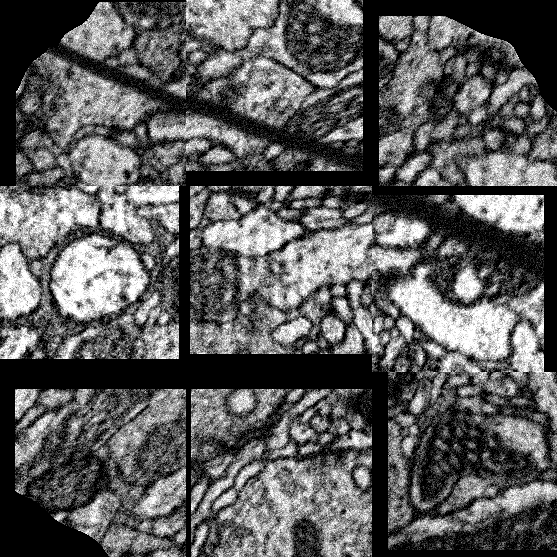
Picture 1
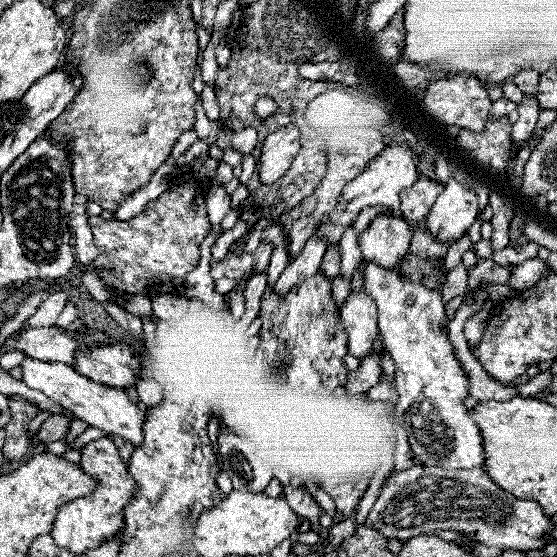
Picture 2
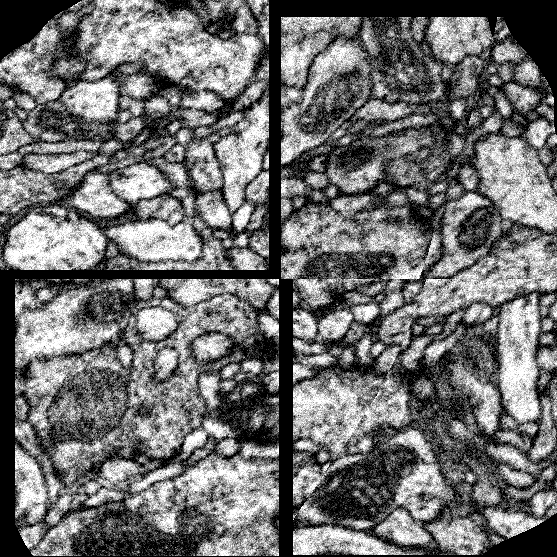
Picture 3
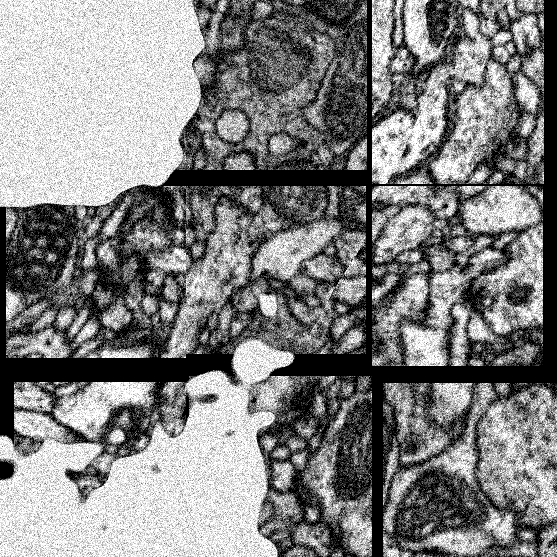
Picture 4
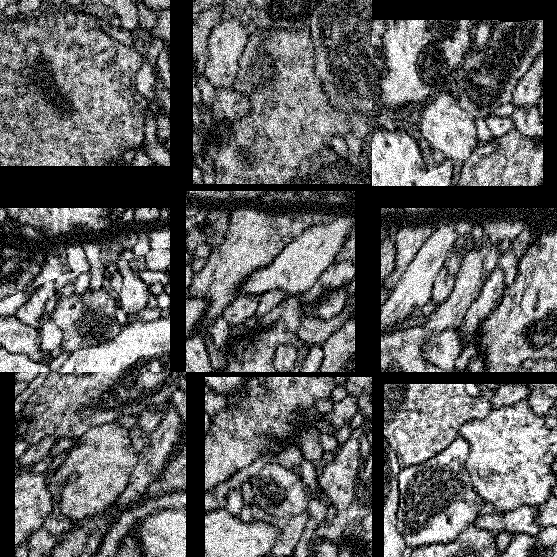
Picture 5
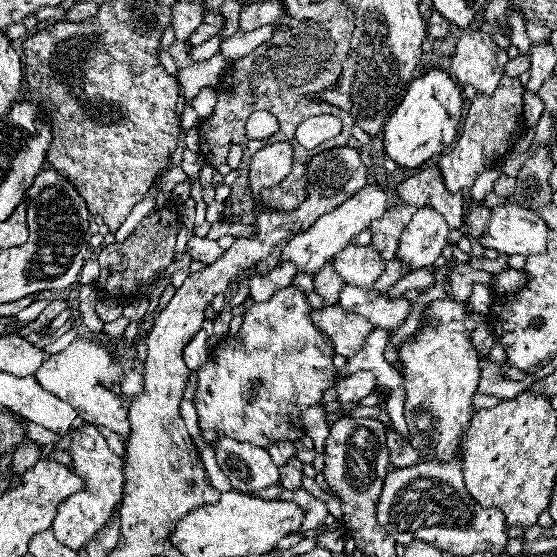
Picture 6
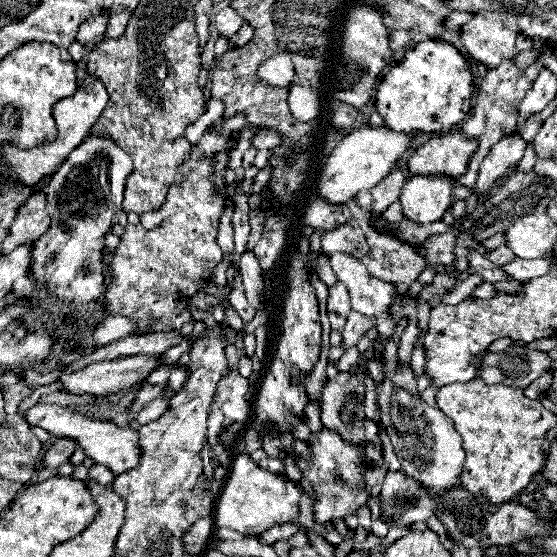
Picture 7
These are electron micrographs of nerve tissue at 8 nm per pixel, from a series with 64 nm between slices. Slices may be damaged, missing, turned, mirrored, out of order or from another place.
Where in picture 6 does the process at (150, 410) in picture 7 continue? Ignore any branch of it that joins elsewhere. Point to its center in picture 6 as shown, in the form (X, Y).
(133, 384)

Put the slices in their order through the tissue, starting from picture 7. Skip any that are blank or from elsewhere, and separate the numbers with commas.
7, 3, 2, 6, 4, 1, 5

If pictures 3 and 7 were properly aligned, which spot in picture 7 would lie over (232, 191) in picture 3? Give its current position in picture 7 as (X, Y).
(348, 270)

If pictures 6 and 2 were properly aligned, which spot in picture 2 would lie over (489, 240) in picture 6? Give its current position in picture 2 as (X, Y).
(511, 228)

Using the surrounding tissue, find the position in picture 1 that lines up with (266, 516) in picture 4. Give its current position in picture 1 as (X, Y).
(456, 150)

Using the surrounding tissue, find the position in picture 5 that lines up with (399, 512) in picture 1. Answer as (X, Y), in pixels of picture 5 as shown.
(6, 159)

